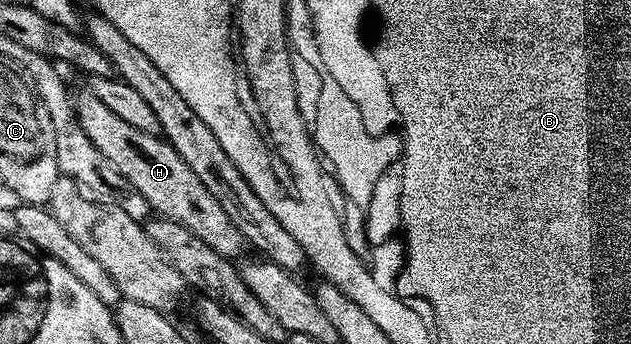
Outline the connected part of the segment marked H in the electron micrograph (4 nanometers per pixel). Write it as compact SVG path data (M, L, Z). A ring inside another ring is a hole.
M86 92L80 94L79 99L74 99L73 105L75 117L79 119L85 136L93 140L97 152L101 152L101 156L105 156L105 160L109 160L109 164L113 164L113 168L125 176L127 183L145 196L148 207L156 215L189 228L197 240L205 240L205 244L209 244L209 248L223 258L238 259L238 254L245 250L241 232L237 232L233 220L225 216L225 208L221 208L217 196L213 196L213 192L201 184L193 168L189 168L189 164L177 156L174 148L162 137L140 132L133 128L133 124L125 124L125 120L113 116L113 112L109 112L109 108L105 108L97 96Z

